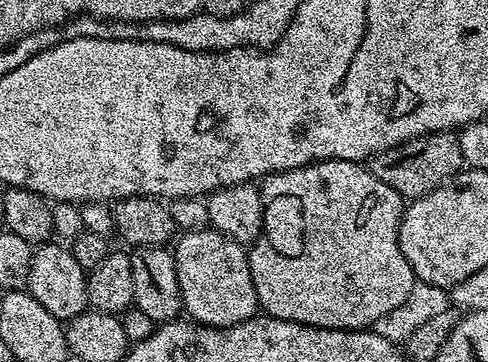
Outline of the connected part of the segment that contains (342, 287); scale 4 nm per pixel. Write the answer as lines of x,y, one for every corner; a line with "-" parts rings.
326,160
311,162
308,166
283,170
277,174
269,174
259,183
260,195
264,201
264,233
252,243
248,250
250,276
254,280
254,292
259,309
269,318
297,322
307,326
326,328
327,330
362,330
375,327
379,318
395,312
399,306
408,302
412,289
418,286
416,273
410,268
406,256
400,251
400,220
406,209
398,192
390,188
390,184
382,184
378,176
372,174
367,165
346,160

